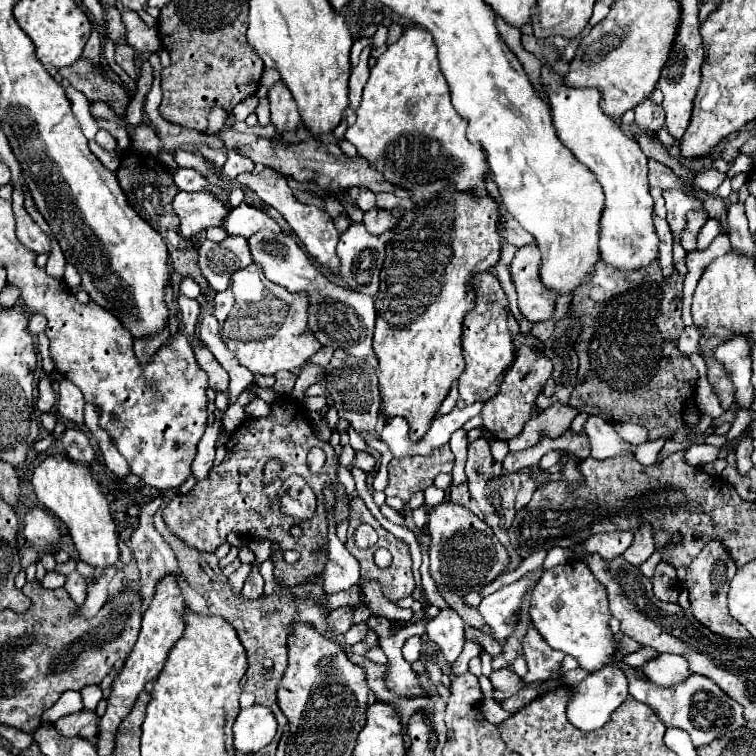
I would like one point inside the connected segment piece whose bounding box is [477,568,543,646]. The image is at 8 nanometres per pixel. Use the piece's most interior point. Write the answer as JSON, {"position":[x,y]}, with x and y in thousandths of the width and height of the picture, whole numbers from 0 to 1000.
{"position":[663,807]}

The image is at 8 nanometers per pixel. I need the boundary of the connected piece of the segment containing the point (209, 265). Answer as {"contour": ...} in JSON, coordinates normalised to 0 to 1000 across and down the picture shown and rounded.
{"contour":[[[298,315],[292,320],[271,317],[263,325],[263,354],[284,386],[303,381],[308,360],[329,349],[332,331],[324,315]]]}

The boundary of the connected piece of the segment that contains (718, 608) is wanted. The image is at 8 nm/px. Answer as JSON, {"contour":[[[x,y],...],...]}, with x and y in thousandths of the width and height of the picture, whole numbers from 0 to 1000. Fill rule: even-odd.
{"contour":[[[940,714],[933,720],[933,725],[922,733],[922,738],[914,743],[909,751],[909,780],[911,780],[911,794],[914,794],[914,807],[917,815],[935,825],[938,833],[943,833],[951,841],[959,844],[988,844],[988,833],[964,812],[962,804],[962,783],[964,783],[964,770],[972,762],[975,749],[962,725],[951,714]]]}

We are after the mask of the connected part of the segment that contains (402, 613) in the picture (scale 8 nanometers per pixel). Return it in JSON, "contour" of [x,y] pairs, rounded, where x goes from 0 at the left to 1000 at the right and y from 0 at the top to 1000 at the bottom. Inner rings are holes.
{"contour":[[[483,767],[480,775],[480,786],[483,786],[483,799],[491,804],[491,810],[496,815],[509,815],[515,820],[544,820],[546,810],[544,807],[533,807],[525,799],[520,799],[504,780],[501,770],[493,767]]]}

